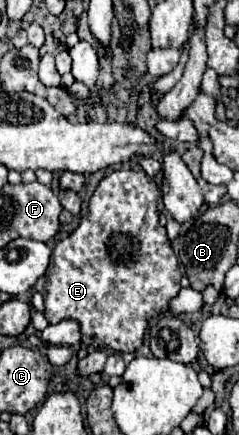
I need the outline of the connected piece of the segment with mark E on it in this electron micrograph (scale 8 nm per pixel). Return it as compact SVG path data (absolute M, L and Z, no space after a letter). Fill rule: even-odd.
M120 168L106 174L96 186L88 214L80 220L78 228L64 240L60 240L50 258L46 270L46 310L44 316L50 324L66 318L80 322L82 344L88 348L106 348L114 352L134 352L142 346L148 320L168 310L168 300L180 292L180 268L178 258L166 236L166 228L158 222L158 198L160 188L142 170Z

